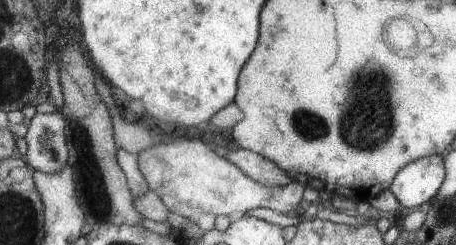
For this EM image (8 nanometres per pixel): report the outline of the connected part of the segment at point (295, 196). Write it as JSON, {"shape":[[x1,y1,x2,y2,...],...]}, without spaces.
{"shape":[[184,138,175,139,175,141,167,143,167,145,155,144,154,147,150,147,149,149,140,151,138,153,138,166,141,170,141,173,144,175,150,189,156,190,157,195,163,200,163,203,167,206,167,209,171,213,177,213,181,215,181,217,187,217,187,219,190,219,191,221,196,223,198,221,198,218,200,218,203,214,213,213,216,215,216,217,218,215,227,215,229,217,235,218,237,216,242,217,243,215,245,215,246,211,253,210,255,208,269,208,282,214,291,213,293,215,296,215,296,212,301,205,303,190,305,186,304,181,300,179,297,181,291,181,288,184,285,184,281,187,274,186,269,188,267,185,263,185,255,180,252,180,245,172,242,171,240,167,237,167,234,163,231,163,229,160,226,160,225,158,222,158,219,155,215,154,215,152,211,151,211,149,209,149,209,147,203,142,197,140,187,141,187,139]]}

